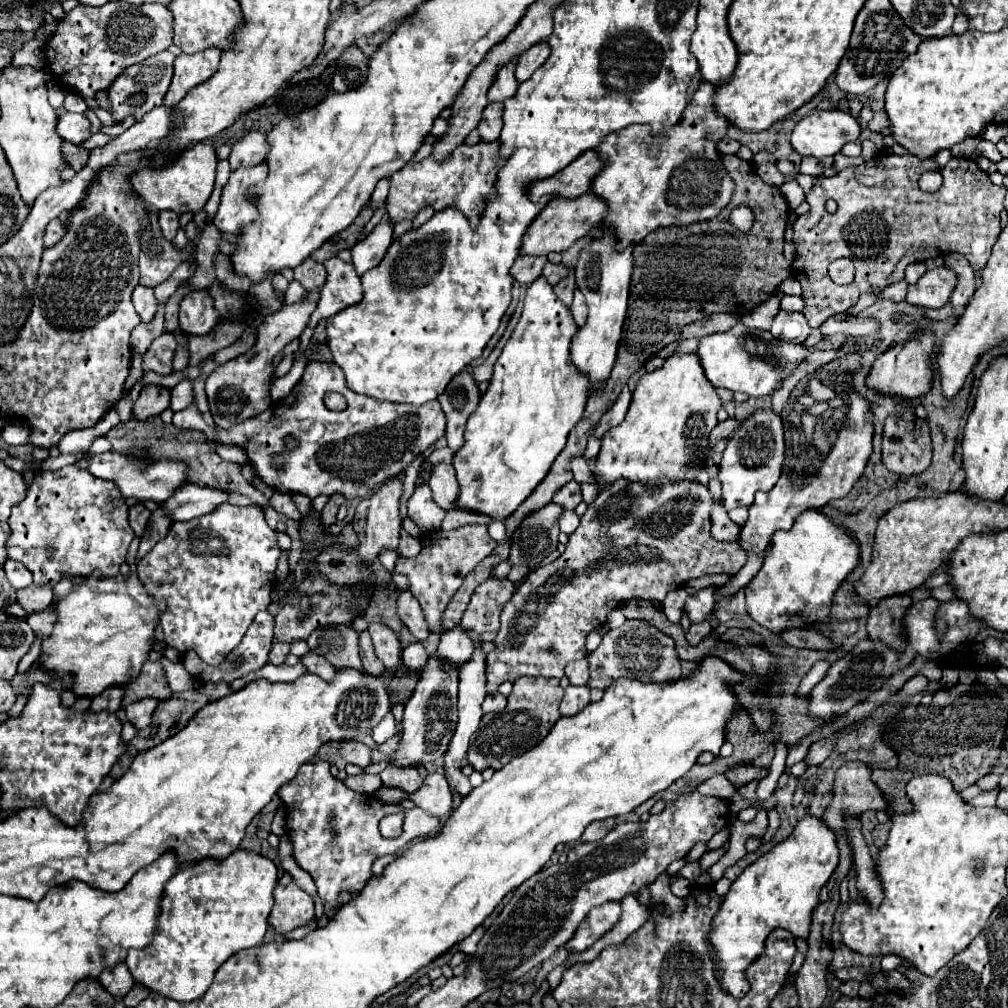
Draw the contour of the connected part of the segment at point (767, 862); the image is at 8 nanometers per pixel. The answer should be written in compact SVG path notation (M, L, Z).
M805 816L799 820L795 826L795 832L791 838L783 840L781 844L773 846L771 852L761 856L755 864L747 866L741 876L731 884L727 896L723 898L723 906L713 918L713 932L709 934L709 958L713 960L713 968L717 972L717 980L721 982L723 992L731 994L733 998L743 998L749 992L749 982L747 982L747 968L751 962L755 962L765 948L767 936L775 928L789 930L795 938L807 938L809 936L809 926L811 926L811 914L819 906L819 890L821 886L827 884L831 878L833 870L837 868L837 844L835 844L835 834L815 816Z

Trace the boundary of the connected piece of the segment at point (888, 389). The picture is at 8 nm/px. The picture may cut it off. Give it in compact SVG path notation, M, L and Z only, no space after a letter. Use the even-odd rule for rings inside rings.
M921 332L915 334L913 340L905 342L903 346L897 344L893 348L889 348L887 352L883 352L875 362L873 368L867 376L867 388L877 390L883 396L897 396L903 400L915 400L921 398L923 394L927 394L931 390L931 380L933 380L933 370L931 370L931 350L935 344L935 336L933 332Z

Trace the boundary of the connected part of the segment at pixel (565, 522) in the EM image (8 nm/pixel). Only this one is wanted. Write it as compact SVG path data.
M563 510L559 516L559 528L565 534L571 534L579 526L579 516L573 510Z

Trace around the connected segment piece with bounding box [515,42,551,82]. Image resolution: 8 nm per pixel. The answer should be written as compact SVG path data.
M541 42L541 46L533 46L533 50L527 50L517 60L517 70L515 70L517 82L529 80L533 76L533 72L545 64L545 60L549 58L549 54L551 54L551 48L549 48L547 42Z

